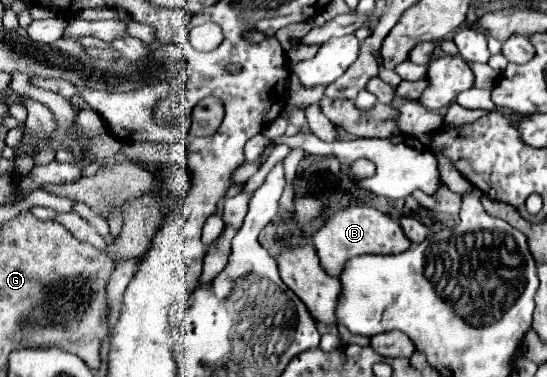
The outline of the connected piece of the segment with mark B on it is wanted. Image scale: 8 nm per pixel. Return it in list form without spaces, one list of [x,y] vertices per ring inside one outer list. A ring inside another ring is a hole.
[[[348,206],[340,208],[334,214],[330,214],[324,222],[322,228],[318,228],[310,236],[318,258],[320,266],[330,272],[330,276],[338,276],[342,270],[342,264],[350,256],[360,256],[360,254],[400,254],[404,252],[410,242],[406,240],[402,228],[398,228],[398,222],[392,220],[388,214],[382,214],[376,208],[368,206]]]

